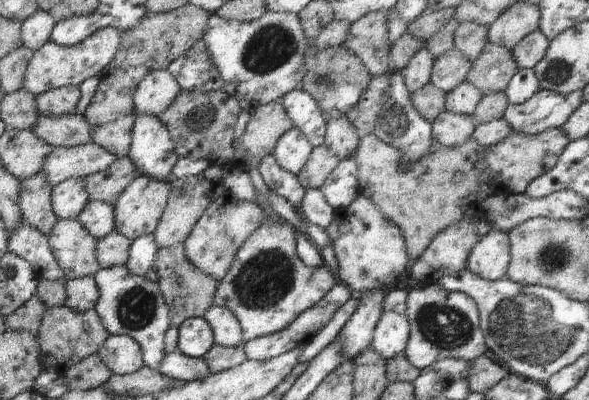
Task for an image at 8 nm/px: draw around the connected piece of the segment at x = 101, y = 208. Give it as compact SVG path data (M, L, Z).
M89 200L76 219L96 240L116 229L114 206L100 201Z

